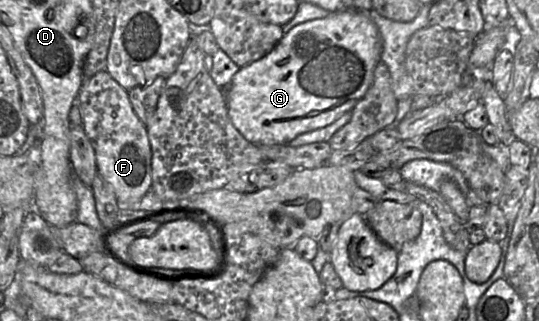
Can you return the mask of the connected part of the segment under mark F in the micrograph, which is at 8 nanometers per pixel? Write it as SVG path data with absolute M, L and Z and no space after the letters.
M103 70L83 81L77 104L83 129L95 151L97 172L113 187L119 209L139 210L139 202L151 190L151 146L146 126L134 113L128 91Z

